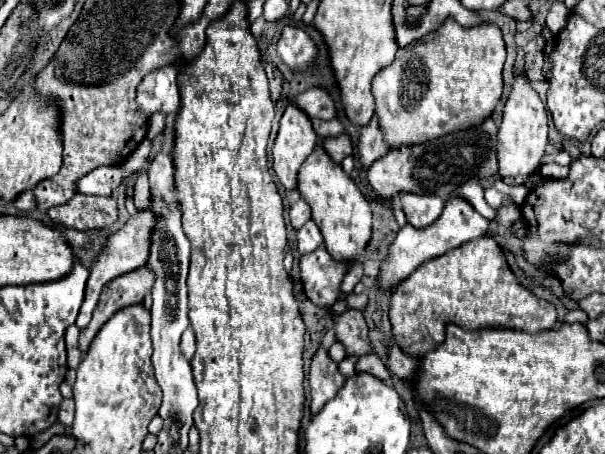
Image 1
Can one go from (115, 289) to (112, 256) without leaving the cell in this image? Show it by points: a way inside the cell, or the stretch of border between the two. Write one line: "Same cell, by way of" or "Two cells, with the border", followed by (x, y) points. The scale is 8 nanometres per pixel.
Two cells, with the border (81, 329), (90, 323), (103, 287), (110, 280), (116, 279), (118, 276), (126, 274), (126, 272), (136, 270), (136, 268), (144, 267)

